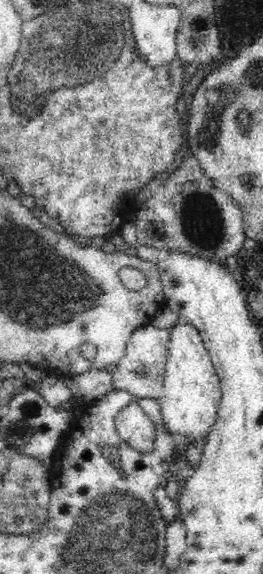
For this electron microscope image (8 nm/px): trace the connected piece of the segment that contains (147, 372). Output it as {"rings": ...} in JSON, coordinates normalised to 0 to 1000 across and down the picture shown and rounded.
{"rings":[[[574,563],[532,568],[487,591],[475,618],[430,646],[430,678],[494,683],[513,693],[608,695],[624,688],[627,638],[646,571],[593,573]]]}

